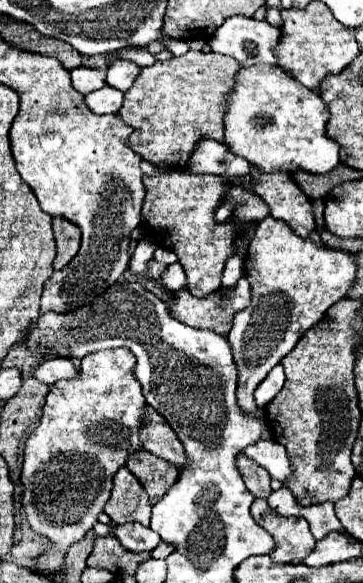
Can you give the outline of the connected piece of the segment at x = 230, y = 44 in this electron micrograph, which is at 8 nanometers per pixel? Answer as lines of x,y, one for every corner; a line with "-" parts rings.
232,16
208,40
212,52
236,58
244,68
254,64
276,66
274,46
280,40
280,30
266,20

